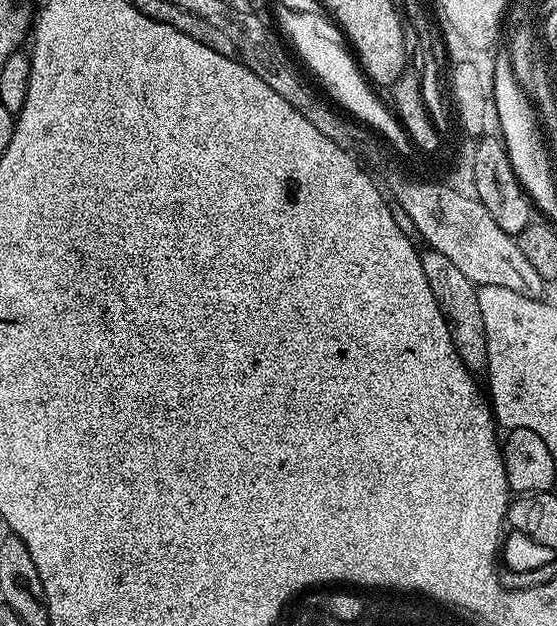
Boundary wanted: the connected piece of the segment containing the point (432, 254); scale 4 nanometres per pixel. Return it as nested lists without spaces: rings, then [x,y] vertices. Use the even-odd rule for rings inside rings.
[[[428,248],[421,253],[421,262],[427,285],[439,304],[440,313],[448,325],[448,334],[455,344],[460,361],[475,375],[480,374],[479,371],[484,372],[487,355],[486,329],[483,327],[483,315],[480,314],[476,285],[442,252]]]

